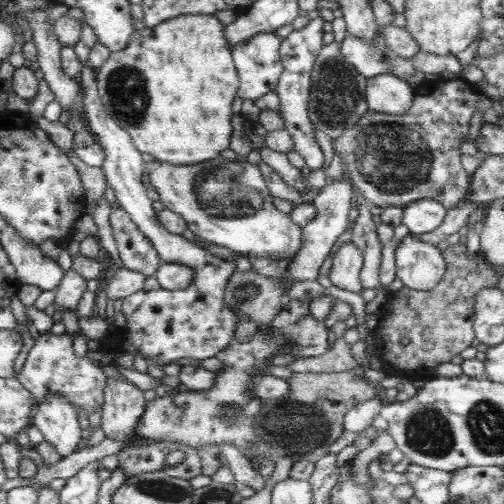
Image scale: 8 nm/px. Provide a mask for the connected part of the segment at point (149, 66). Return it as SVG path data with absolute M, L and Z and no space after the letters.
M184 14L178 18L172 18L167 23L156 27L146 27L137 30L132 42L123 51L111 53L110 58L98 70L100 96L107 106L108 113L114 120L119 121L128 132L131 133L136 146L150 159L168 162L174 166L188 166L188 164L198 164L204 161L211 161L220 157L220 152L230 146L230 136L232 136L232 102L236 98L238 90L238 74L232 64L230 48L228 48L227 34L222 32L222 24L212 18L210 14Z

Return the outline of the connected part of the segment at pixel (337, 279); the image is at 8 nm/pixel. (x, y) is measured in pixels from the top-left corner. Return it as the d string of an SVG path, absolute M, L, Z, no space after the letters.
M352 241L343 243L333 256L333 264L328 274L332 284L352 292L361 293L360 271L364 253Z

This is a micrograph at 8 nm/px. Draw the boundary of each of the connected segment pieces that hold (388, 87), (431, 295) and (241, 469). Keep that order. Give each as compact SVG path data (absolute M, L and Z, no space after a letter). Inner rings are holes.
M391 74L367 79L366 102L370 111L388 114L405 114L414 102L414 88Z
M456 243L449 245L442 251L446 259L446 274L432 290L417 291L403 286L397 291L387 294L386 302L381 306L379 313L380 324L372 331L377 342L377 353L396 377L406 377L417 384L424 381L425 374L434 374L438 364L450 361L470 346L475 338L473 322L475 318L476 296L482 288L496 288L499 278L496 271L485 262L481 254L468 255L466 245ZM402 338L408 338L408 344L402 344Z
M228 442L224 443L220 450L226 458L225 466L232 471L235 481L244 486L250 486L255 491L262 490L266 481L254 467L253 460L242 454L233 445L227 444Z

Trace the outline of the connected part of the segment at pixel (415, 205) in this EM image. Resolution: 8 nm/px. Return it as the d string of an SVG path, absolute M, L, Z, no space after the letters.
M434 199L415 200L403 208L402 224L410 234L419 235L436 230L448 209Z

